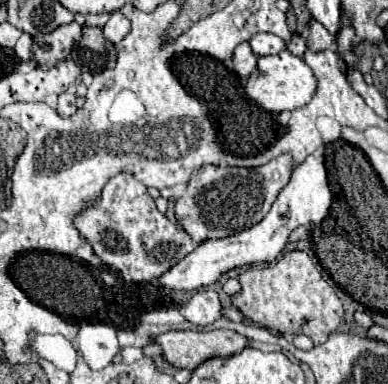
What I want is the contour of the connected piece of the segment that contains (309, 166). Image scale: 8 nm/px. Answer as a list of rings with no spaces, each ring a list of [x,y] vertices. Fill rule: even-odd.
[[[307,157],[291,175],[291,181],[281,189],[277,201],[273,203],[271,211],[253,227],[213,241],[203,241],[193,253],[189,253],[183,261],[173,265],[159,277],[159,285],[167,289],[185,289],[197,291],[203,287],[213,285],[225,271],[249,265],[249,263],[269,263],[277,255],[281,255],[289,233],[299,225],[321,223],[331,207],[331,191],[327,181],[327,171],[323,165],[323,157]]]

